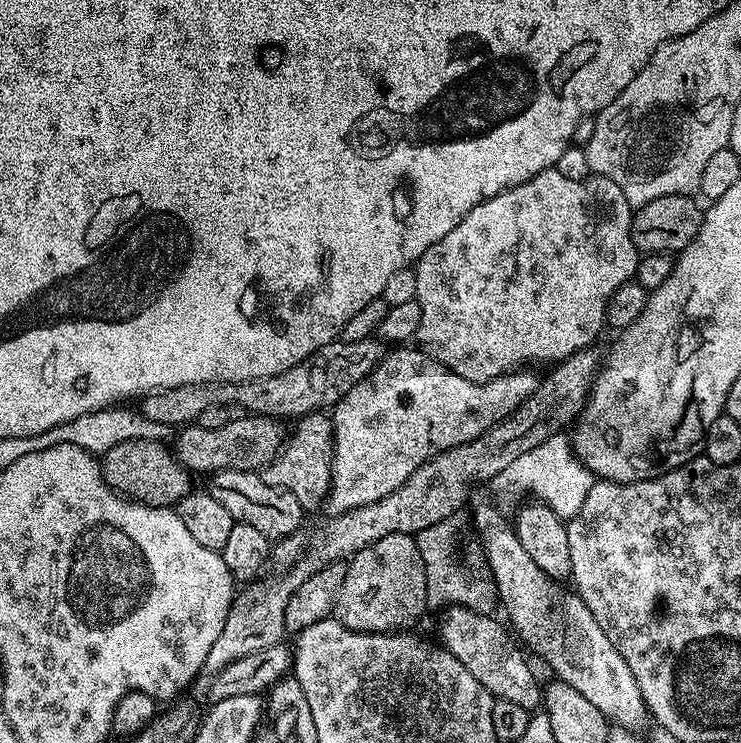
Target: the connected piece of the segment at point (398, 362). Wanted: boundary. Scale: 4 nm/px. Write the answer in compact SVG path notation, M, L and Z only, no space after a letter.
M400 346L397 352L389 351L374 369L350 394L334 405L331 413L334 433L332 453L332 486L328 493L326 508L332 516L340 516L351 508L374 502L393 492L402 482L418 470L431 456L469 444L486 430L490 430L510 415L522 402L535 392L538 376L528 370L513 370L505 375L487 380L484 384L472 384L462 374L454 374L444 364L428 359L419 347Z

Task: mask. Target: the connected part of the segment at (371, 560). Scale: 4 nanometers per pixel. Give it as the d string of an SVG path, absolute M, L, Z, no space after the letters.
M386 534L386 538L378 538L370 546L360 552L353 552L347 561L346 578L336 595L334 605L335 619L342 626L355 632L371 632L373 634L395 634L401 630L411 629L411 624L420 620L420 615L428 608L426 594L426 570L422 562L422 554L416 545L415 535Z

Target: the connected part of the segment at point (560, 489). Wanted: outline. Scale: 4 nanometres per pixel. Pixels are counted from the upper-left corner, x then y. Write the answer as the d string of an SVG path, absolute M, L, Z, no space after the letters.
M564 434L546 438L546 442L538 442L538 446L514 458L514 462L510 462L510 466L506 466L506 470L502 470L502 474L494 481L495 487L505 488L508 492L533 492L540 499L537 501L543 502L550 510L554 510L554 514L558 514L565 522L571 520L574 514L578 514L578 510L582 510L582 502L586 502L586 494L591 490L593 483L592 471L576 459L576 454L572 451L571 439Z

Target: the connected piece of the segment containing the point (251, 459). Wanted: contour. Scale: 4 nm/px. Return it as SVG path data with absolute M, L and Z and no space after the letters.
M249 414L244 418L228 420L226 426L217 426L214 430L199 426L181 427L180 437L174 443L176 459L192 474L215 474L222 470L260 472L273 464L286 443L286 431L280 424L283 423L271 416Z

